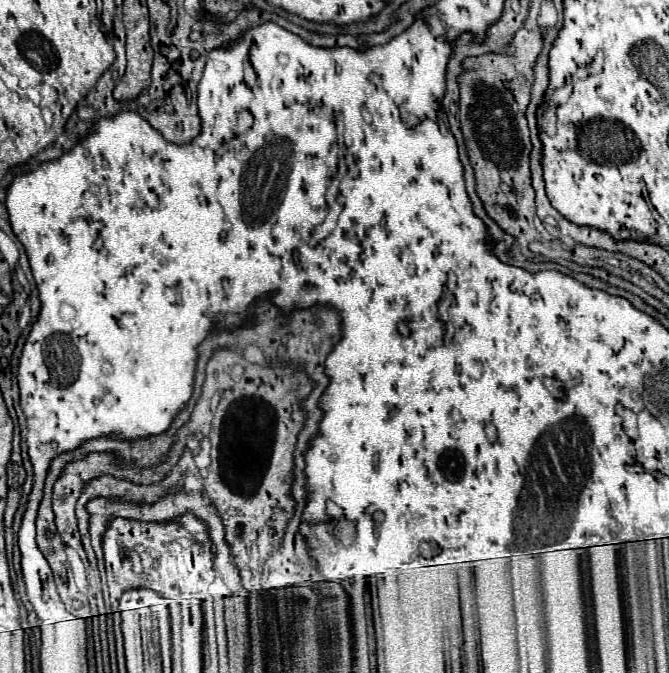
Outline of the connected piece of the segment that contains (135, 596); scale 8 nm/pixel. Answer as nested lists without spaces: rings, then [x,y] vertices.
[[[131,588],[127,592],[123,592],[121,602],[119,602],[119,610],[133,610],[133,608],[145,608],[145,606],[153,606],[159,604],[161,596],[151,590],[151,588]]]

